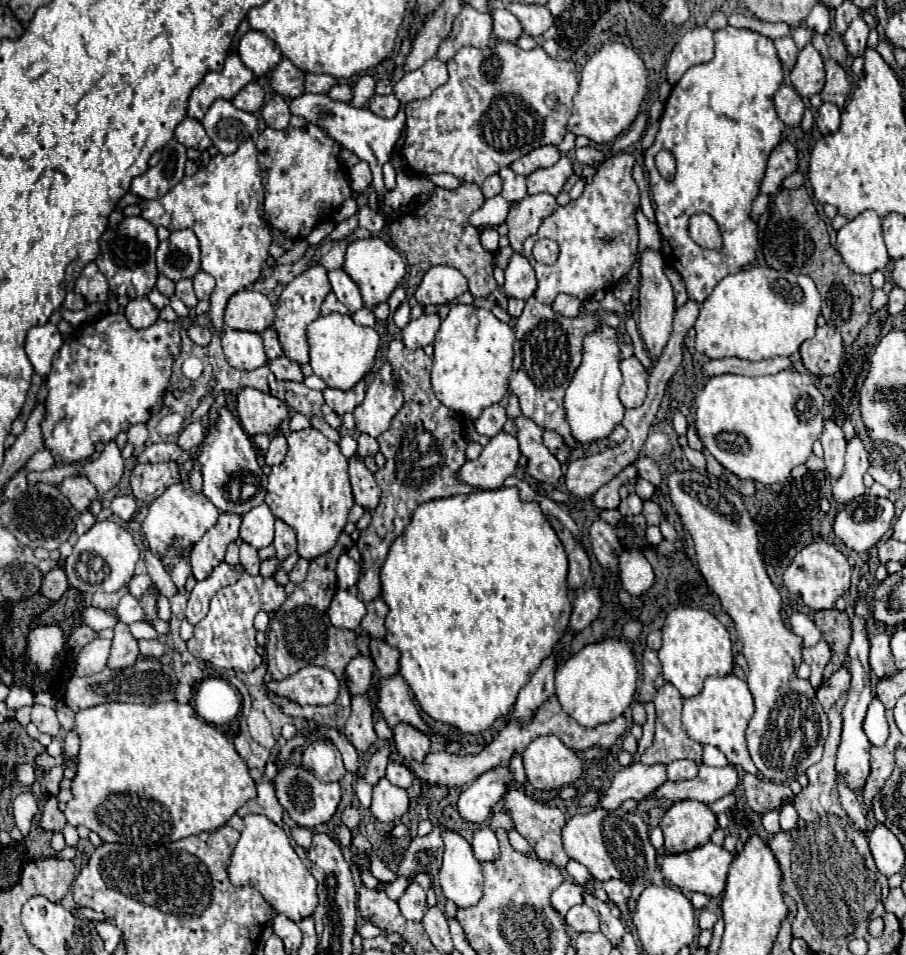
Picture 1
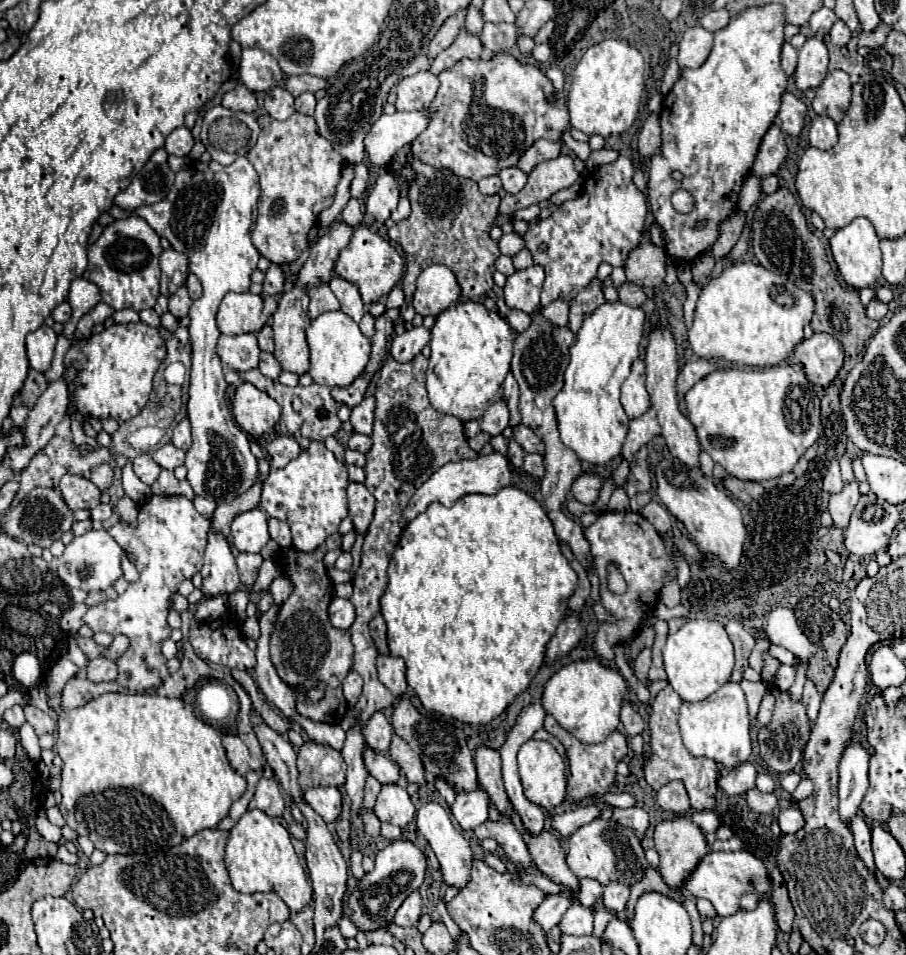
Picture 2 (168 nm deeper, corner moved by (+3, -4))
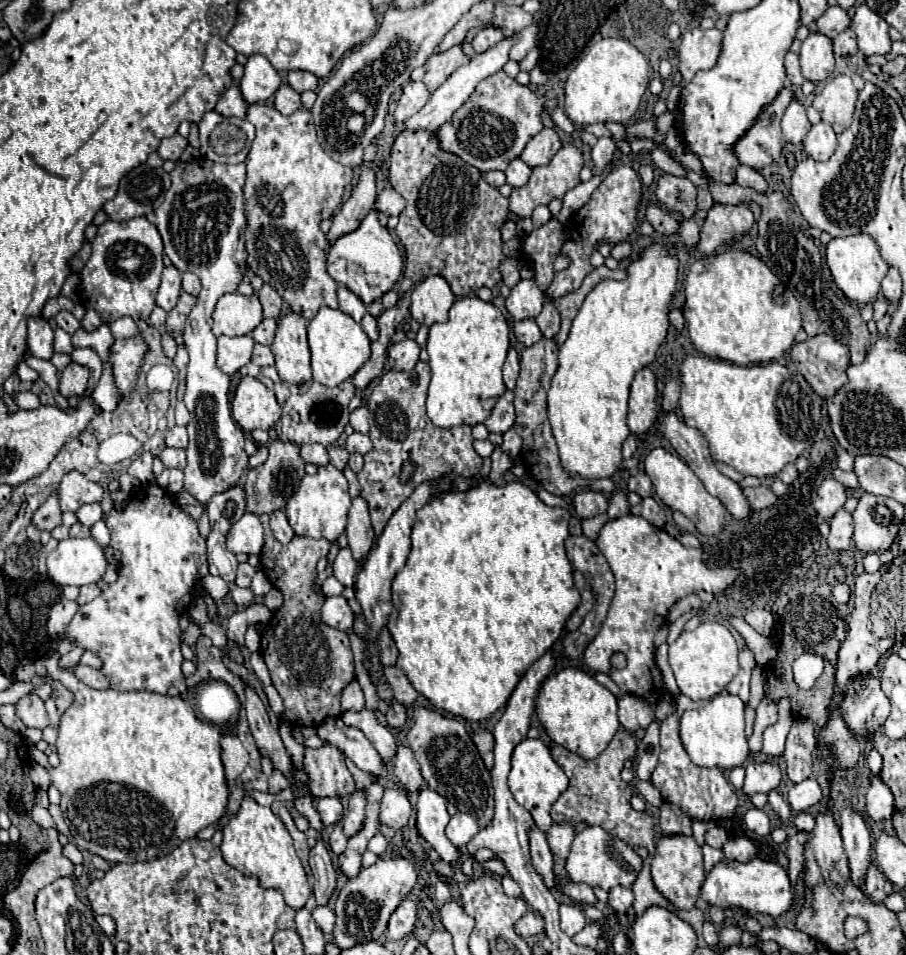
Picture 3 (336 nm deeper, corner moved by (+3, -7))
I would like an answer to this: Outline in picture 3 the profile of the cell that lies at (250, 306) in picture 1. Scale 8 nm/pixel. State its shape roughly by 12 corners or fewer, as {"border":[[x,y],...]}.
{"border":[[224,294],[216,336],[244,336],[262,322],[258,296]]}

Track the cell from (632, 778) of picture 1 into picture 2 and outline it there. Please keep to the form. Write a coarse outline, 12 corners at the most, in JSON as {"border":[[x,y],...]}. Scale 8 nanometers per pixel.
{"border":[[590,803],[550,817],[552,829],[568,839],[590,823],[600,807]]}

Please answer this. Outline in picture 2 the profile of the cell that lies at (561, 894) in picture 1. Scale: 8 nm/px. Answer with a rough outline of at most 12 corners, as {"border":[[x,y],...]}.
{"border":[[546,895],[534,911],[534,921],[544,931],[560,923],[570,899]]}

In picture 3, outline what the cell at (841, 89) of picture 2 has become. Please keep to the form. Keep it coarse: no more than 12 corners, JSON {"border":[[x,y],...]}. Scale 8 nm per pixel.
{"border":[[850,76],[830,78],[812,106],[840,134],[852,122],[858,90]]}

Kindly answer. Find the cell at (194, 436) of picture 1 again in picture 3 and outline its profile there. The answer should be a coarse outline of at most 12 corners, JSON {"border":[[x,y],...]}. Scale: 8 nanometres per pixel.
{"border":[[186,428],[168,430],[166,446],[186,448]]}

